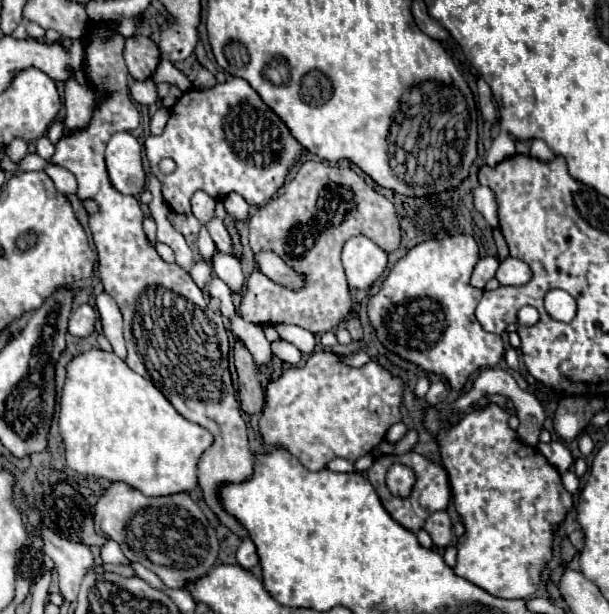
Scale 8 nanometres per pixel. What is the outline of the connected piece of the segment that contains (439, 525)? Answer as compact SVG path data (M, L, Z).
M436 511L428 517L424 529L434 541L436 549L446 549L452 543L452 523L446 511Z

